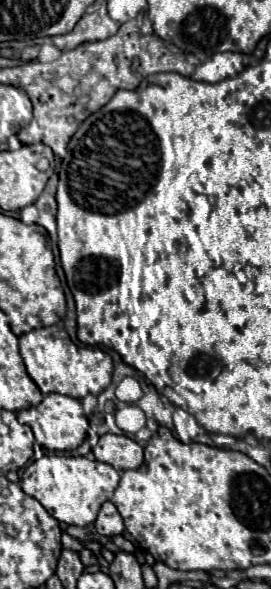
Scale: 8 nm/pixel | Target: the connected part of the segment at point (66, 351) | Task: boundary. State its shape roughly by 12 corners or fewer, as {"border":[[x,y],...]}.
{"border":[[64,328],[20,336],[42,394],[82,400],[112,378],[112,358]]}

